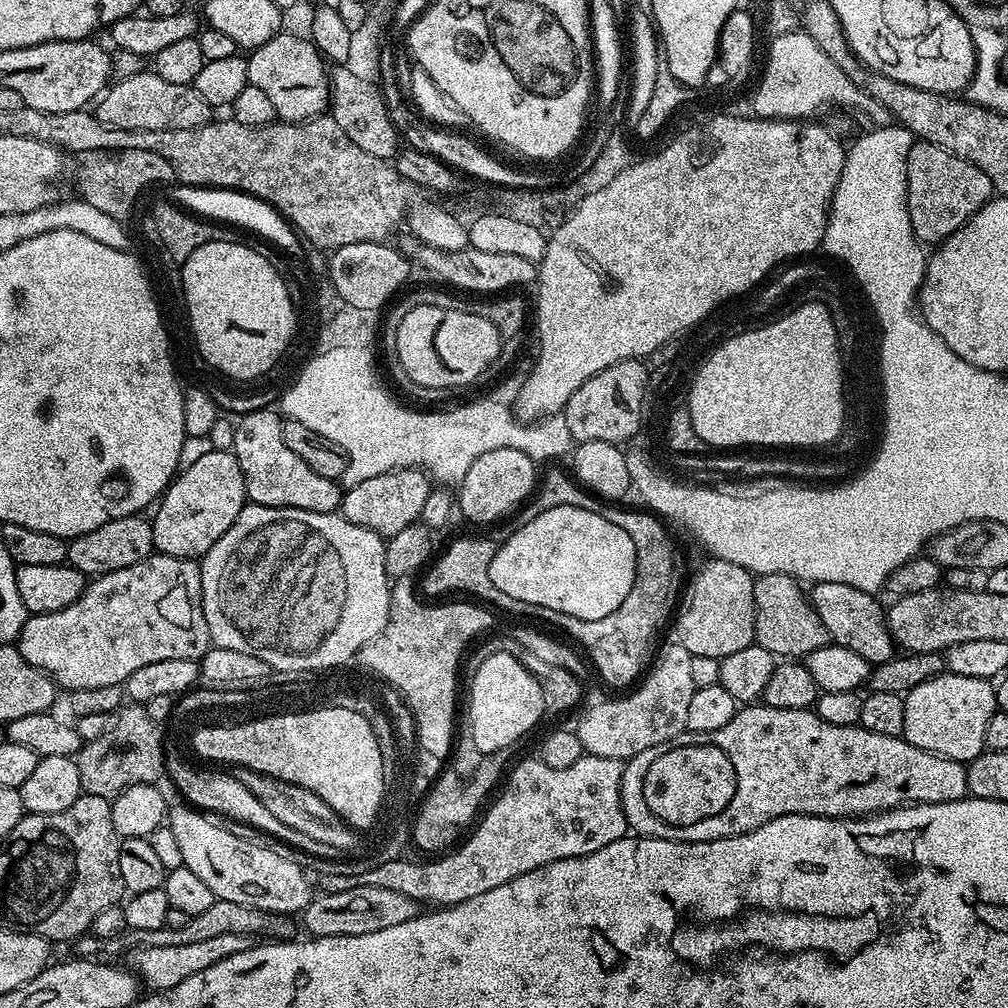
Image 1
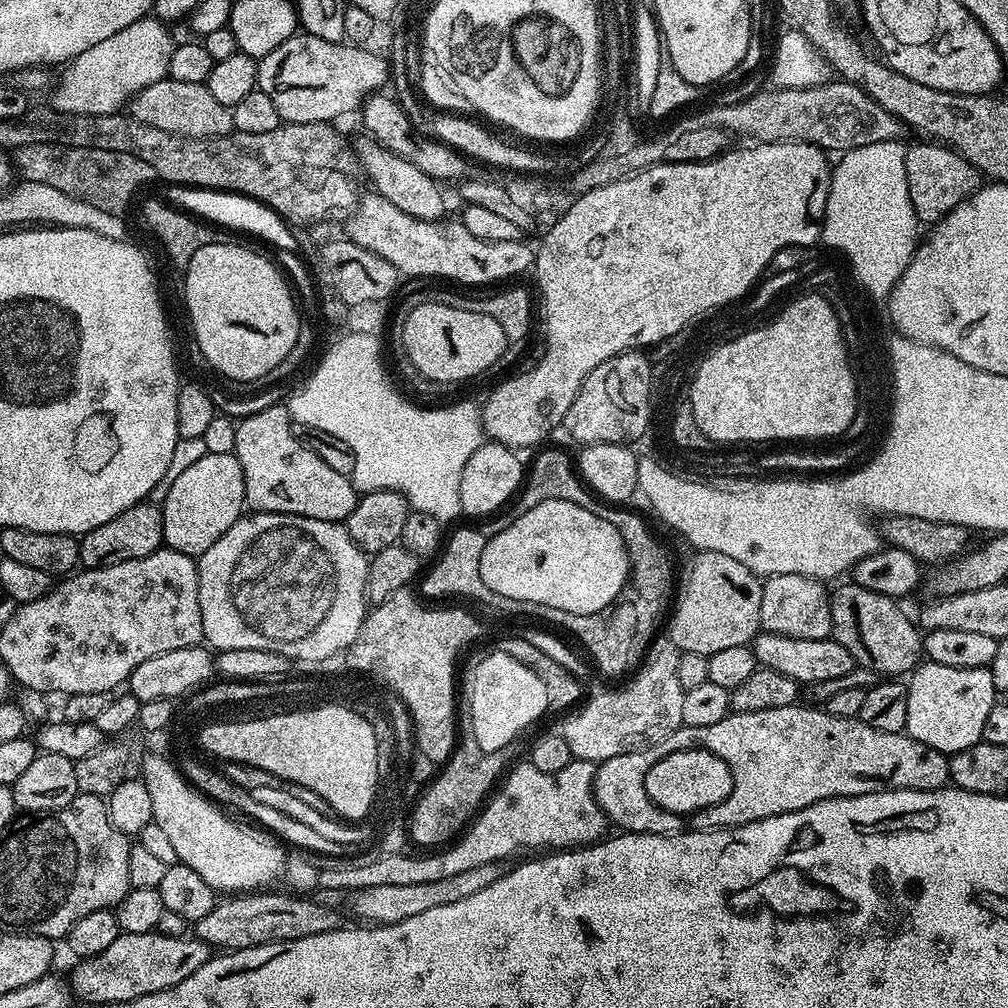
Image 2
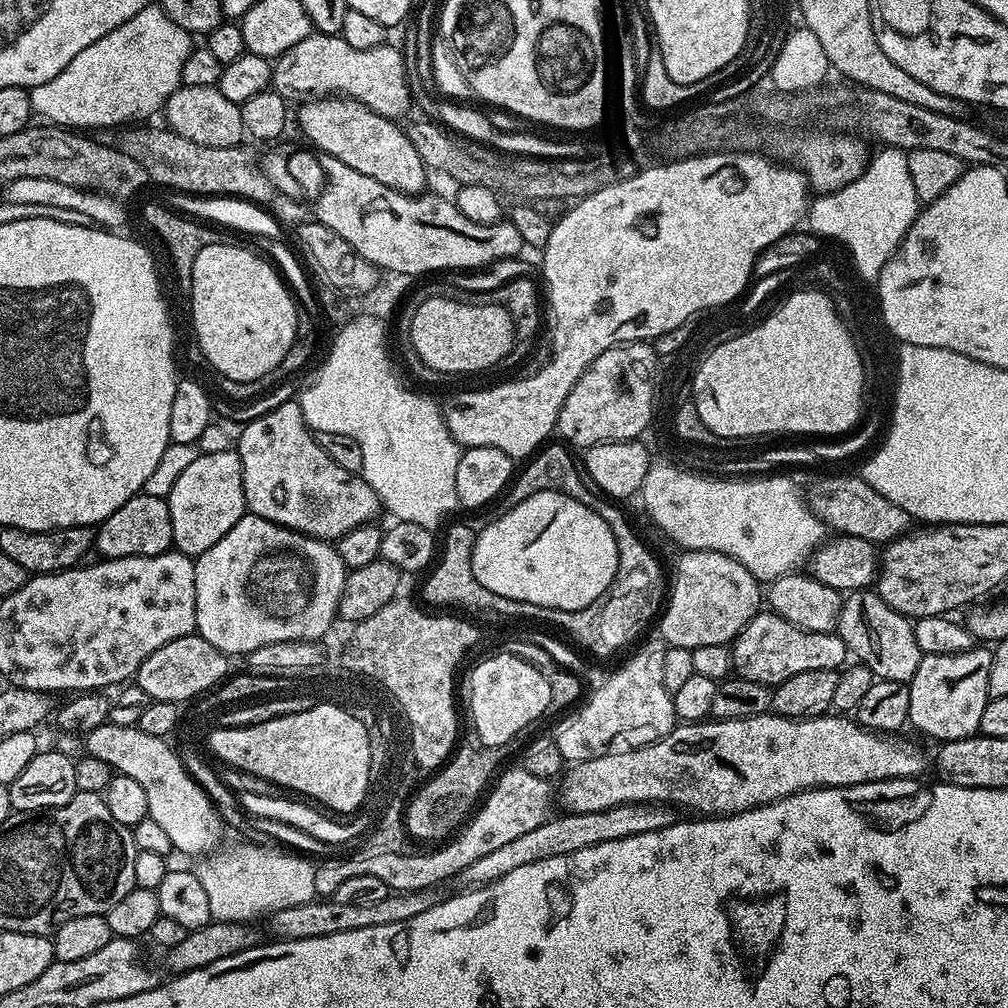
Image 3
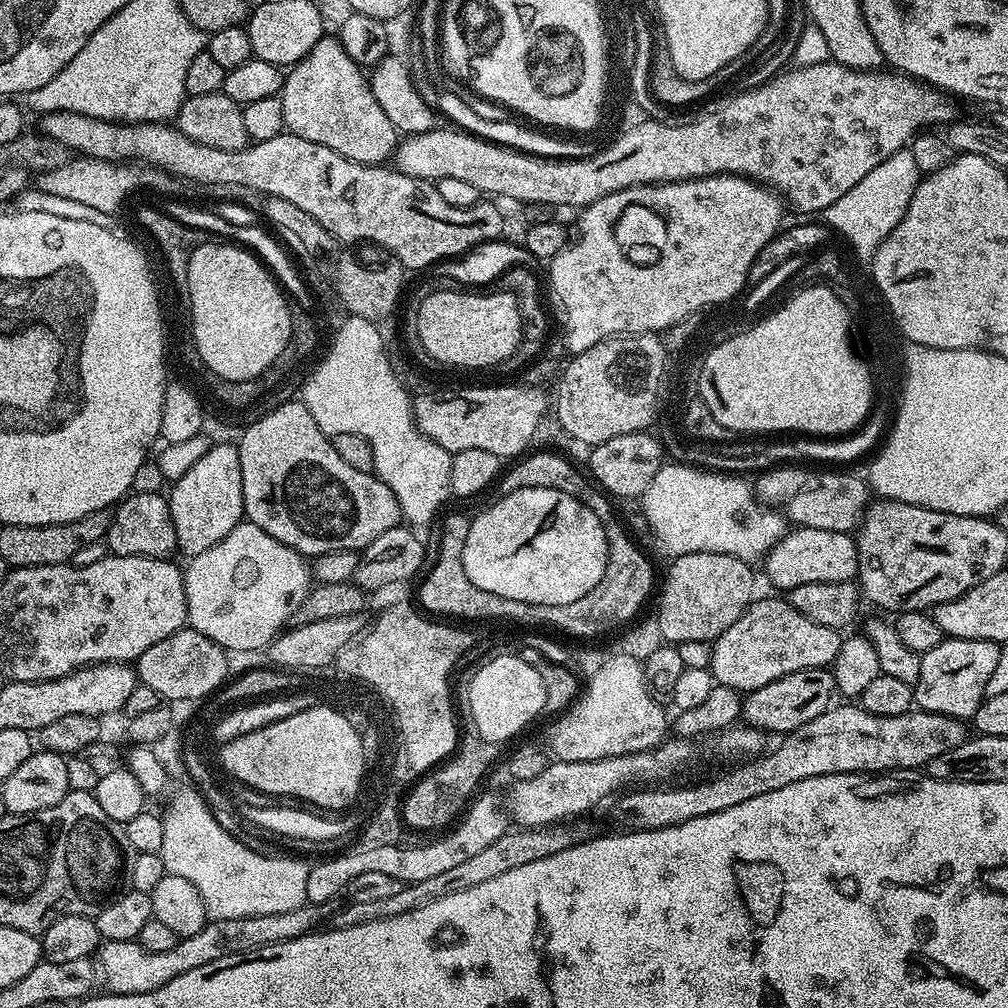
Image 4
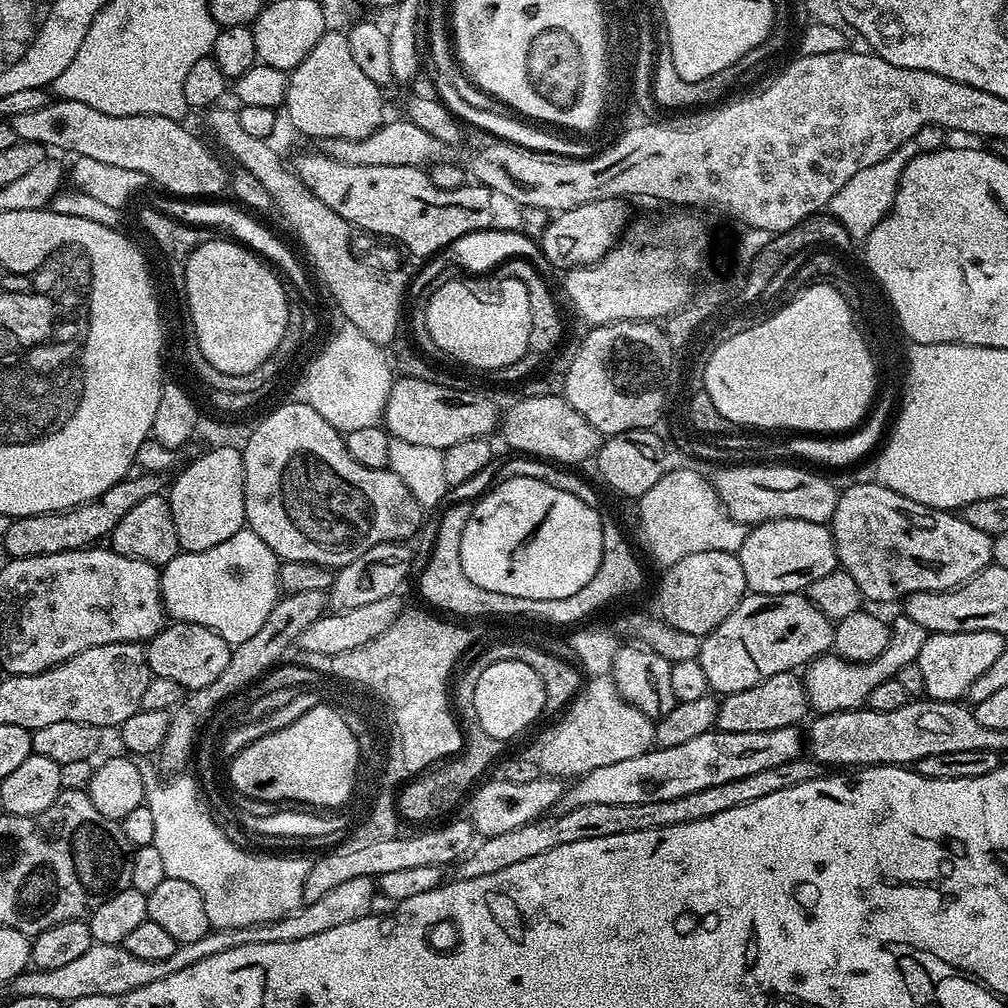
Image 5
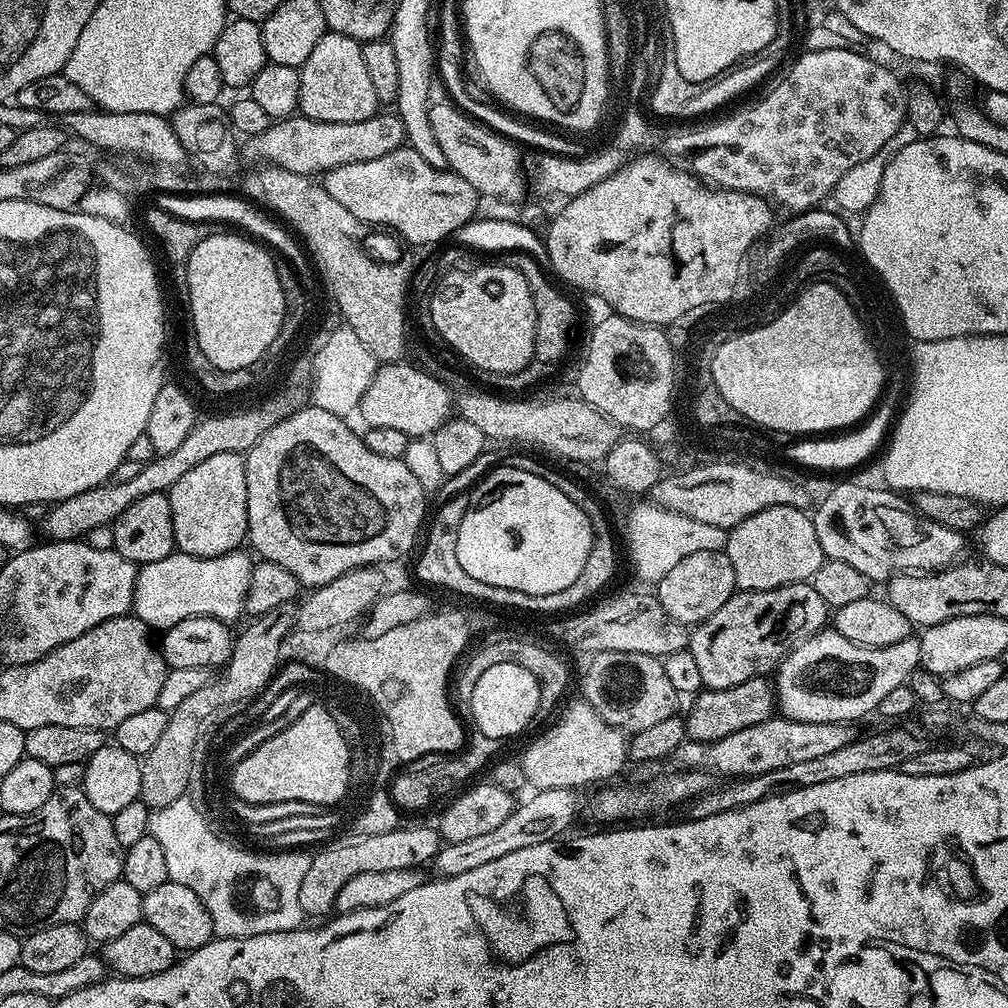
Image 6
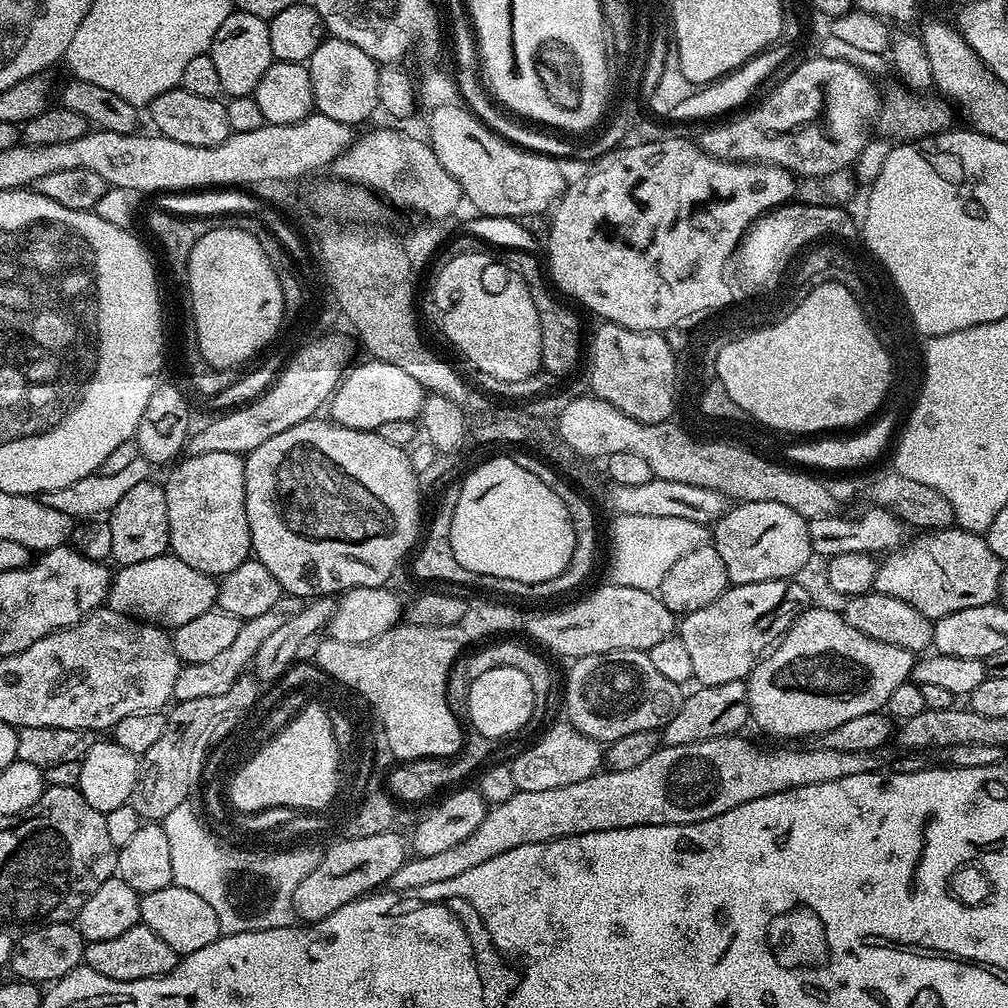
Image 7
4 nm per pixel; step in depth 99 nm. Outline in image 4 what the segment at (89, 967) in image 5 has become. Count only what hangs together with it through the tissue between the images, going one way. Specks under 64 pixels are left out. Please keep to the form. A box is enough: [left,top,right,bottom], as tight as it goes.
[94,903,326,996]

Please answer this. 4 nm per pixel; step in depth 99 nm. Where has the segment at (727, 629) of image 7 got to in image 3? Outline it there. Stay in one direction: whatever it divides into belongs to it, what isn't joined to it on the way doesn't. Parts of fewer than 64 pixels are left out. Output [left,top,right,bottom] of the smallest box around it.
[730,610,850,686]

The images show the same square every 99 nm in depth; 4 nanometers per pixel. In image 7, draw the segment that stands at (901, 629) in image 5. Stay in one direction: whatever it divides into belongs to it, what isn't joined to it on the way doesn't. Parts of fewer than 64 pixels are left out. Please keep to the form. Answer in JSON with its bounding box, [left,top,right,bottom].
[746,607,913,737]

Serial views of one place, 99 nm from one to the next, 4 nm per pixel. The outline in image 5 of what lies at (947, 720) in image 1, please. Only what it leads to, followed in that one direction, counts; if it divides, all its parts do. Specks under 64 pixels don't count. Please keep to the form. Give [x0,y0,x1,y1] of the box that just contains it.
[916,630,1006,701]

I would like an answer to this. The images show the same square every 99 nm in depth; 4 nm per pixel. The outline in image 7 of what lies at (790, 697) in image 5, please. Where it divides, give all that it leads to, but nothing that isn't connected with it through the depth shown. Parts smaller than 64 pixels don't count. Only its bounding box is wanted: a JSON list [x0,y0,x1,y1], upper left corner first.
[660,680,750,746]

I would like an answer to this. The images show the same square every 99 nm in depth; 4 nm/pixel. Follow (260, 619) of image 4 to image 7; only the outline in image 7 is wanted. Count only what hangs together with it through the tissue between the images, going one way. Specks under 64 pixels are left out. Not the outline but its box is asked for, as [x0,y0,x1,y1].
[107,554,217,630]

